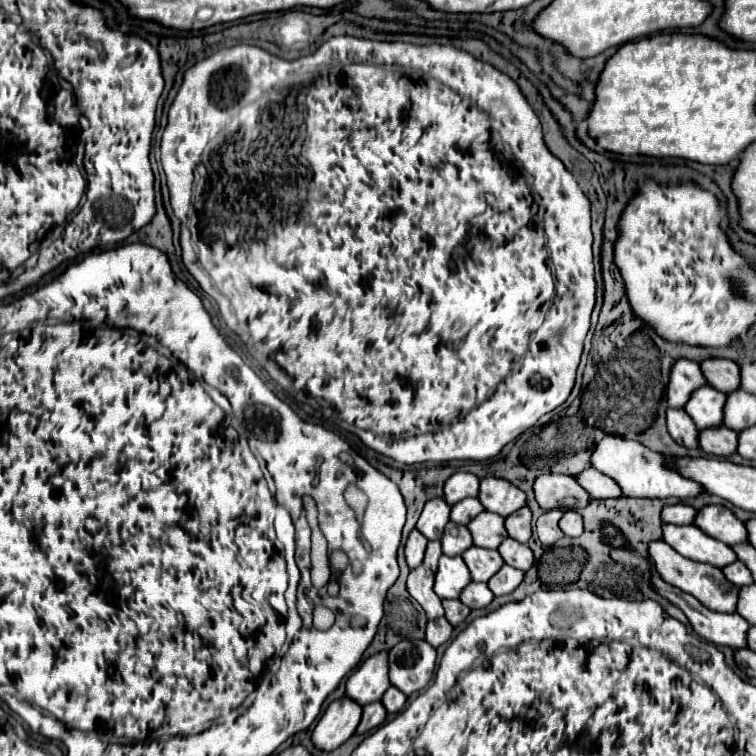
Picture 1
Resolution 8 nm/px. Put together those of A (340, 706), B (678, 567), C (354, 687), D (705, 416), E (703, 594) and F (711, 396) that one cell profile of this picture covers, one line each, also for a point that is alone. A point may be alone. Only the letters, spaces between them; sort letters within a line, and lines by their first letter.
A
B E
C
D F

